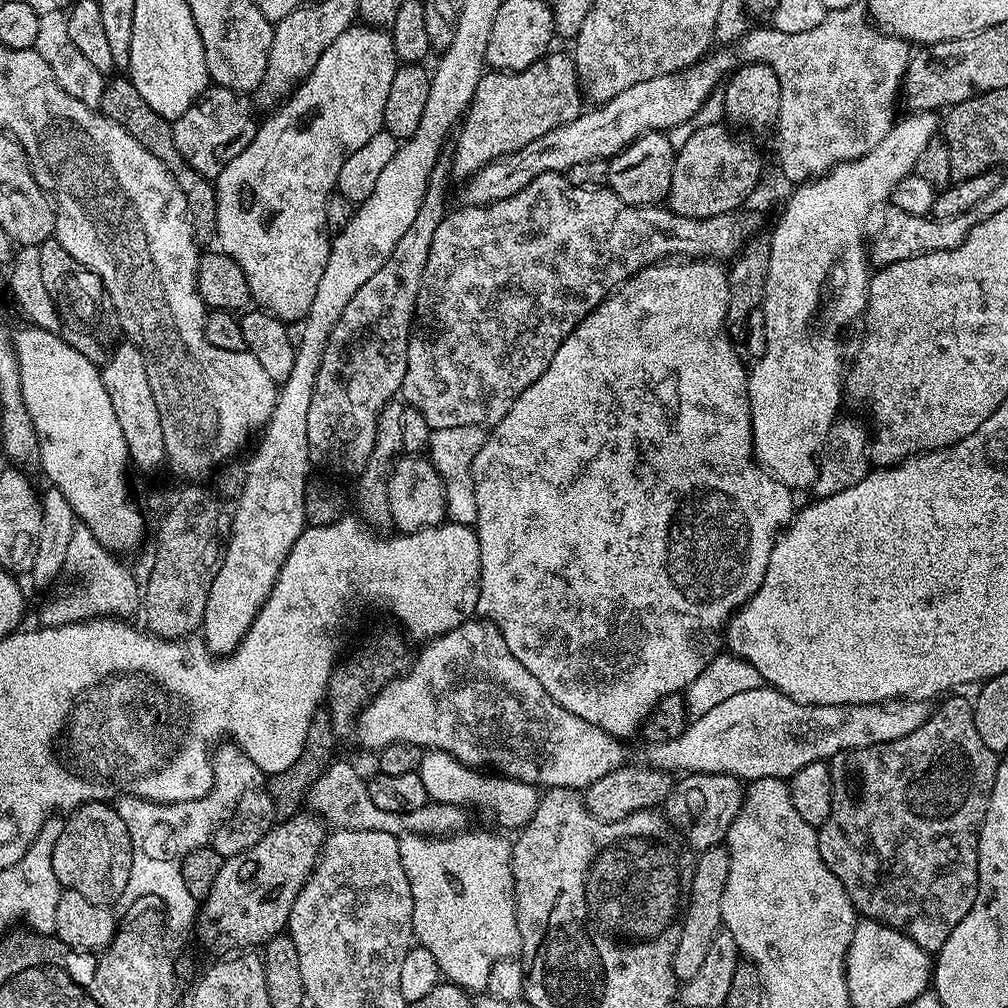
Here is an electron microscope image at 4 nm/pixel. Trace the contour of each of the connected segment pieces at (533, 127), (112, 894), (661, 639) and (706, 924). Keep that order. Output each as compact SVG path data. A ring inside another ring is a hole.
M557 50L549 51L548 55L536 60L526 70L517 72L485 71L478 82L478 90L474 90L472 105L465 113L459 127L456 140L456 153L451 153L453 177L471 178L478 170L482 170L490 162L510 154L514 150L522 150L522 146L530 146L534 138L542 138L542 134L550 134L560 124L578 118L585 111L586 103L580 97L580 76L576 73L577 61L571 55L563 56Z
M92 800L69 815L62 836L54 846L54 874L61 889L77 891L90 902L112 906L123 897L126 882L130 882L132 843L126 822L111 803Z
M680 258L675 262L661 262L652 264L648 268L643 268L638 274L634 274L625 284L619 285L615 292L606 297L589 316L578 325L573 332L558 346L558 354L554 354L554 359L550 361L550 366L518 398L506 414L497 424L491 425L490 431L485 435L482 450L472 463L472 477L474 478L474 498L478 502L478 518L474 525L474 531L480 543L480 593L476 603L476 611L487 623L499 630L506 646L510 646L510 654L542 682L546 694L558 702L570 714L578 714L586 722L606 730L612 736L625 738L624 736L637 735L638 729L643 725L650 710L662 698L669 696L671 692L683 693L688 685L706 670L706 666L721 651L722 633L725 631L728 619L735 616L741 608L747 604L758 589L762 586L762 578L768 569L770 554L774 550L778 537L784 529L792 523L794 507L792 508L793 489L787 488L781 480L776 479L766 468L760 467L754 459L752 450L752 415L750 414L750 402L748 401L748 372L746 364L740 361L738 353L732 349L733 341L726 331L728 323L728 273L717 261L711 258Z
M727 847L707 848L695 857L694 867L690 873L692 885L686 888L686 907L680 921L680 937L674 950L672 972L677 981L683 982L694 978L694 973L701 968L706 959L706 950L710 950L712 933L721 931L722 925L722 890L726 882L726 874L730 870L730 858Z

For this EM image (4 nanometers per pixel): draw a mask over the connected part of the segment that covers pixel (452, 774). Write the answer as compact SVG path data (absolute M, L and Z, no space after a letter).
M425 751L419 774L422 786L426 786L429 801L437 804L458 804L465 810L484 808L504 828L513 830L523 828L530 822L534 810L540 804L541 793L537 785L511 780L508 776L489 774L484 770L467 768L448 752Z

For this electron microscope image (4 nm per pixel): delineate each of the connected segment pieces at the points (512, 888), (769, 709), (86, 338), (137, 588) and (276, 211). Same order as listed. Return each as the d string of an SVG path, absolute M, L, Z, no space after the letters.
M465 830L455 836L399 837L402 866L414 898L412 934L415 943L430 950L445 981L457 984L469 994L480 994L488 987L490 970L499 960L511 960L522 952L516 917L516 883L512 873L513 841L488 832Z
M761 686L754 690L742 690L742 694L726 698L726 702L718 702L714 710L706 710L706 714L695 717L678 738L670 742L648 744L643 759L651 767L673 774L726 774L736 776L741 782L751 782L758 778L784 780L802 770L802 766L810 766L810 762L828 762L839 752L894 742L910 734L910 730L918 730L930 711L926 704L923 699L903 702L889 700L883 704L803 704L774 687Z
M54 238L38 245L38 259L42 262L42 279L46 291L54 298L54 306L60 319L59 336L78 354L90 358L98 366L103 366L112 356L116 345L121 343L122 333L114 302L98 274L94 274L74 254L66 251L66 246Z
M78 526L74 534L70 534L70 546L66 549L65 565L67 571L73 572L76 576L84 576L84 581L80 585L76 584L72 592L64 592L61 596L56 596L40 612L39 623L46 628L60 628L63 624L83 624L86 620L97 618L132 618L135 612L139 613L142 608L142 584L136 581L136 576L124 564L119 564L117 557L102 547L98 538L90 534L90 530L83 526Z
M353 26L338 34L322 58L318 58L318 66L314 66L312 73L296 85L292 95L275 111L265 115L268 116L265 120L263 117L254 134L254 142L224 165L222 174L215 177L218 202L215 243L220 243L217 244L219 251L242 266L252 300L279 320L303 321L314 302L330 247L326 202L336 192L342 162L346 162L346 158L364 141L374 138L374 134L382 130L388 84L394 82L397 67L391 31Z

